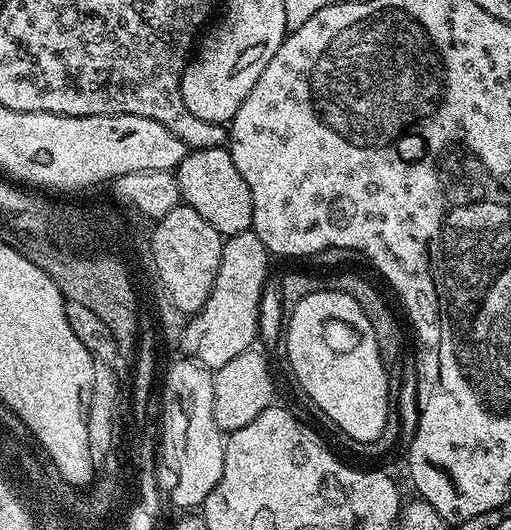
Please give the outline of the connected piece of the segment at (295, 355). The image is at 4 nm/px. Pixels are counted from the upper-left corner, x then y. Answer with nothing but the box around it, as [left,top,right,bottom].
[286,290,387,442]

